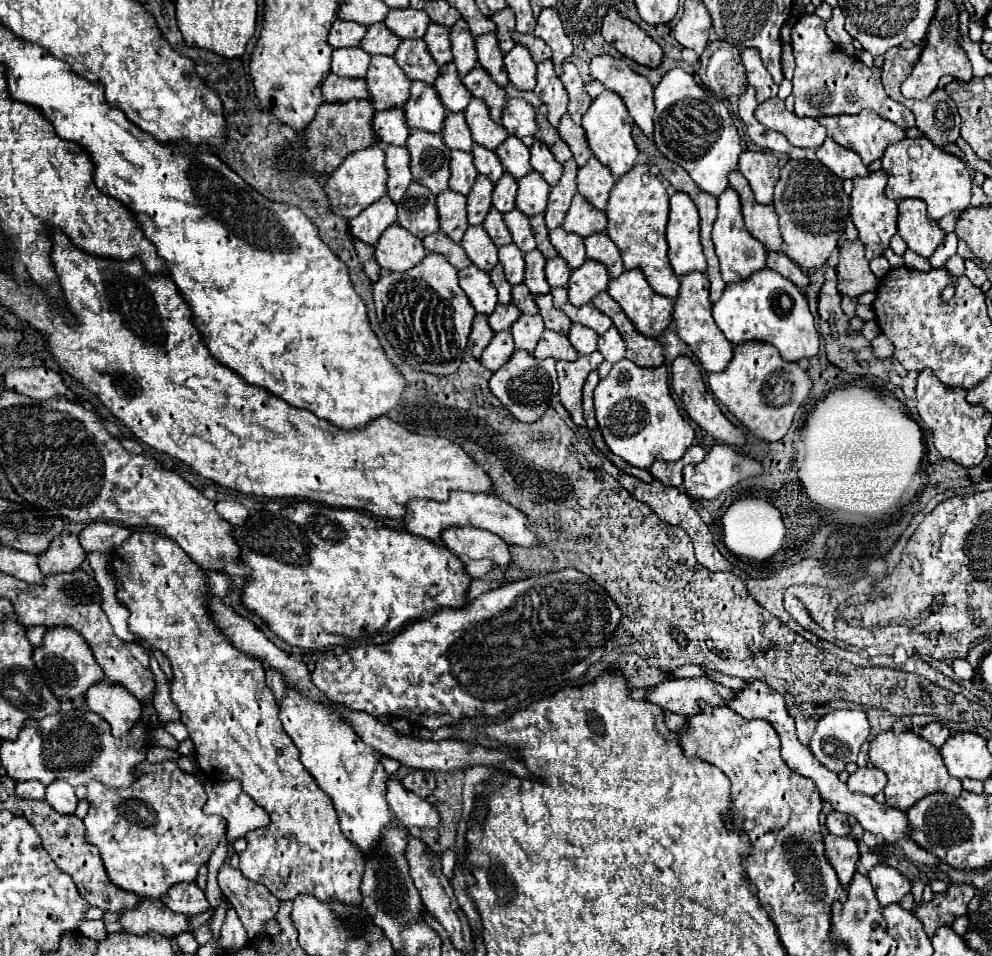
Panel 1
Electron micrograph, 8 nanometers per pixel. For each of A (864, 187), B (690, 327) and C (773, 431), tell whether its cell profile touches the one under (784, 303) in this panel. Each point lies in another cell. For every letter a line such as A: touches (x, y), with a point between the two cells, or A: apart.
A: apart
B: touches (718, 326)
C: touches (769, 345)

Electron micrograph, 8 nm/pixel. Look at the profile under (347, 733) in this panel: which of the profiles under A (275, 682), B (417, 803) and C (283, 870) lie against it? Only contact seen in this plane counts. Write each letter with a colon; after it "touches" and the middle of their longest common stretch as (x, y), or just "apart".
A: touches (286, 694)
B: touches (385, 799)
C: touches (318, 784)

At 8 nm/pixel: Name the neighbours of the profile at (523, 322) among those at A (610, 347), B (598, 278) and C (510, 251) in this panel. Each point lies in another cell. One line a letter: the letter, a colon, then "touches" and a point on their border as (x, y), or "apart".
A: apart
B: apart
C: apart

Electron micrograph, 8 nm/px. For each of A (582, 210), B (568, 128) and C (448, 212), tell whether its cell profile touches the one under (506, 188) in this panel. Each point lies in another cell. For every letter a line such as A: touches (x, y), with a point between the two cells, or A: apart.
A: apart
B: apart
C: apart

